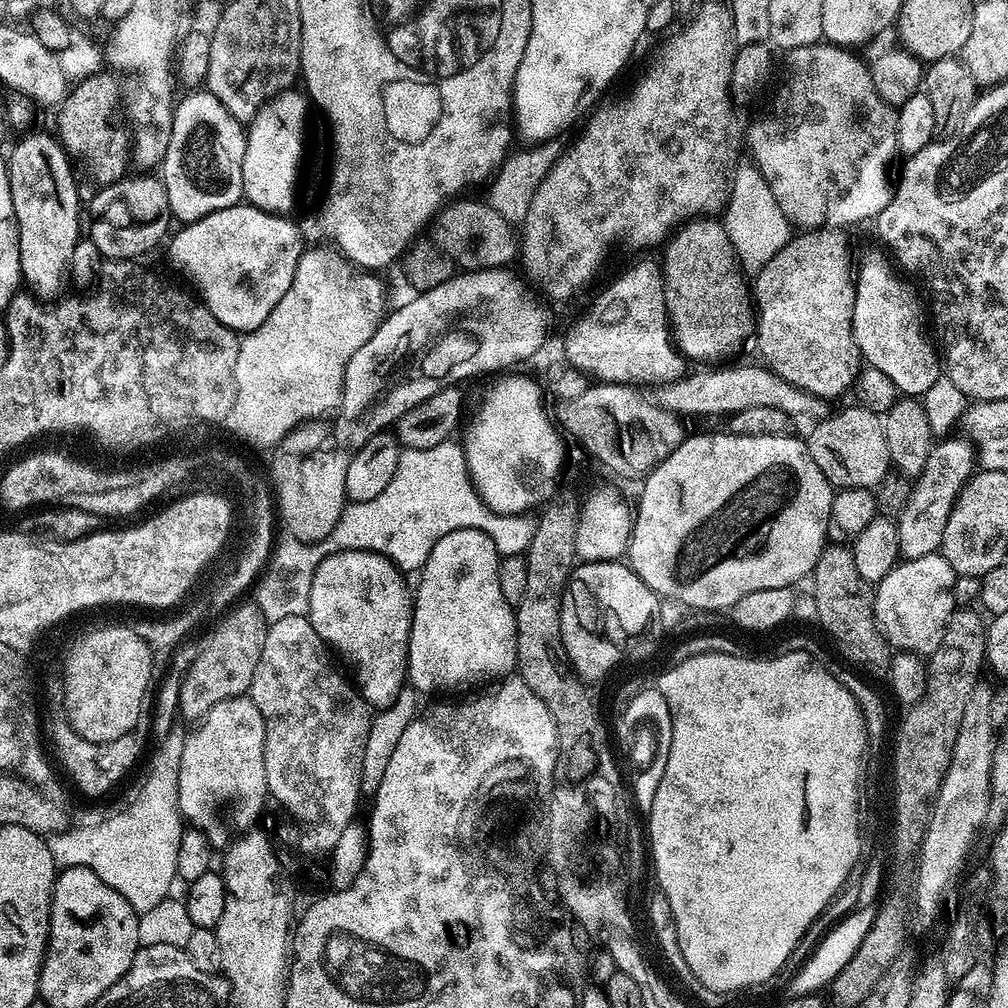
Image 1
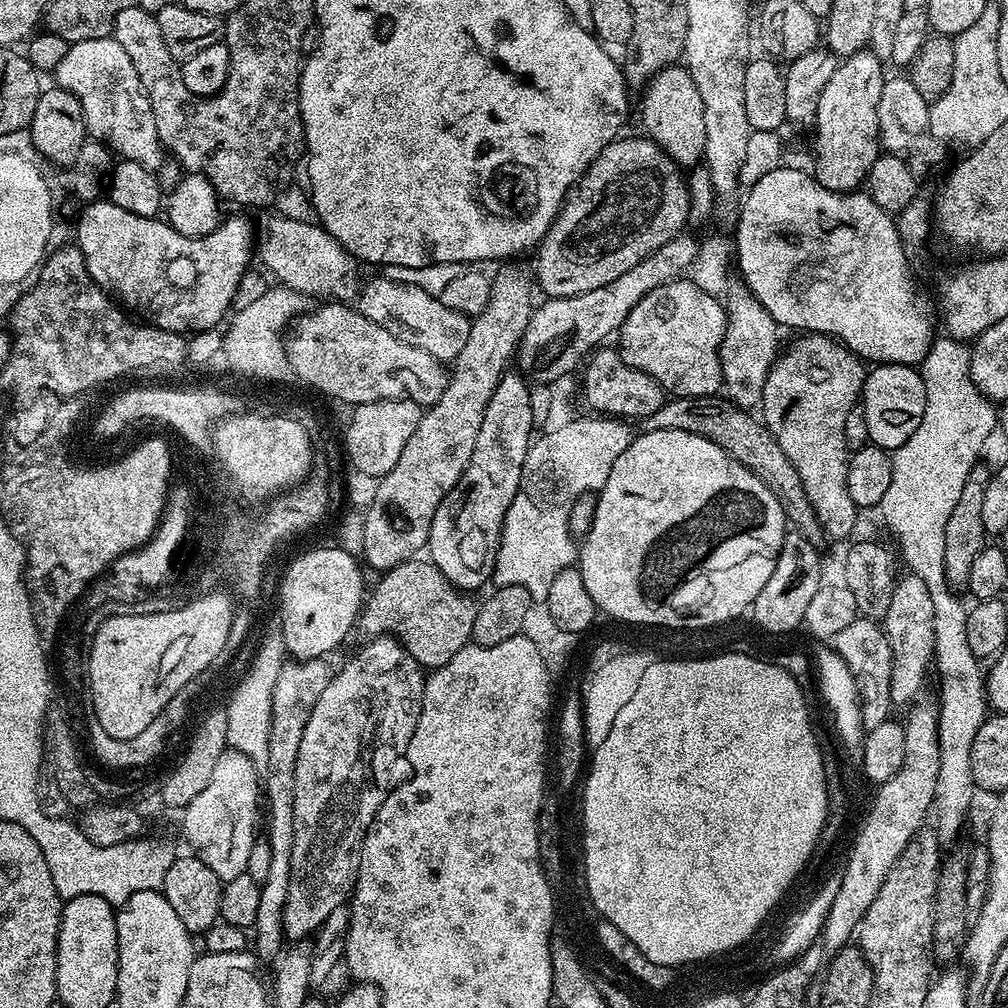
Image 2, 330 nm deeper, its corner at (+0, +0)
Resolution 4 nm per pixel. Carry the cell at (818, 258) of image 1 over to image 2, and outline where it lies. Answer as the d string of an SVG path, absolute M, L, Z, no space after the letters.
M800 334L788 349L777 355L768 371L762 422L790 458L790 466L802 478L802 490L814 506L820 528L830 541L844 540L856 528L858 509L846 490L850 449L846 442L846 414L857 407L864 391L865 365L860 357L833 337Z

